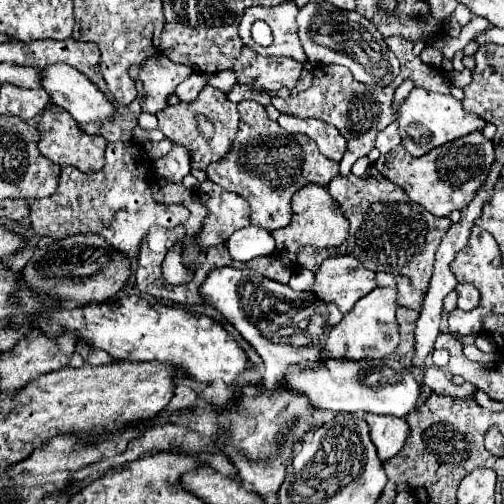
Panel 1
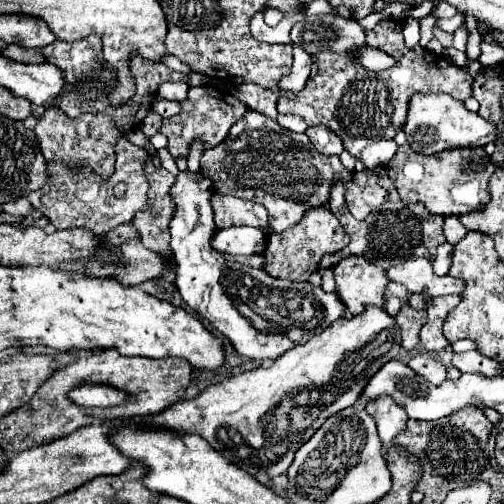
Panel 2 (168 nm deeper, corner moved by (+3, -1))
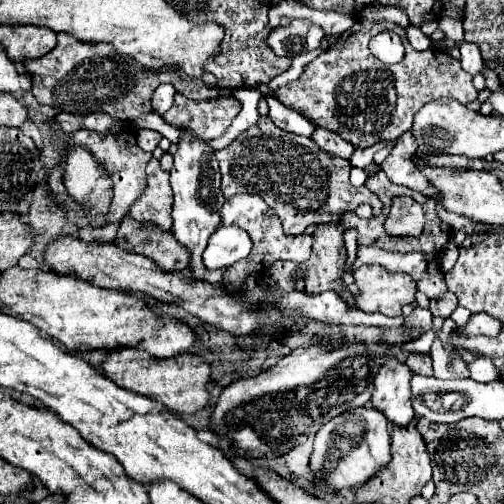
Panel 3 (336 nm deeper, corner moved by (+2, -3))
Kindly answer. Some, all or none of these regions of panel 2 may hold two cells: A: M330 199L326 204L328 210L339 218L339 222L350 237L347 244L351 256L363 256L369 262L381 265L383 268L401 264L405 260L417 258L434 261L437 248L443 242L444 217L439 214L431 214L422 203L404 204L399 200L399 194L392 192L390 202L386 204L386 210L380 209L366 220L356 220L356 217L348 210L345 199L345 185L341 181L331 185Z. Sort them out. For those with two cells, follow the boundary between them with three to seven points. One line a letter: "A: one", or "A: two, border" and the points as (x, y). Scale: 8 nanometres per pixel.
A: one

